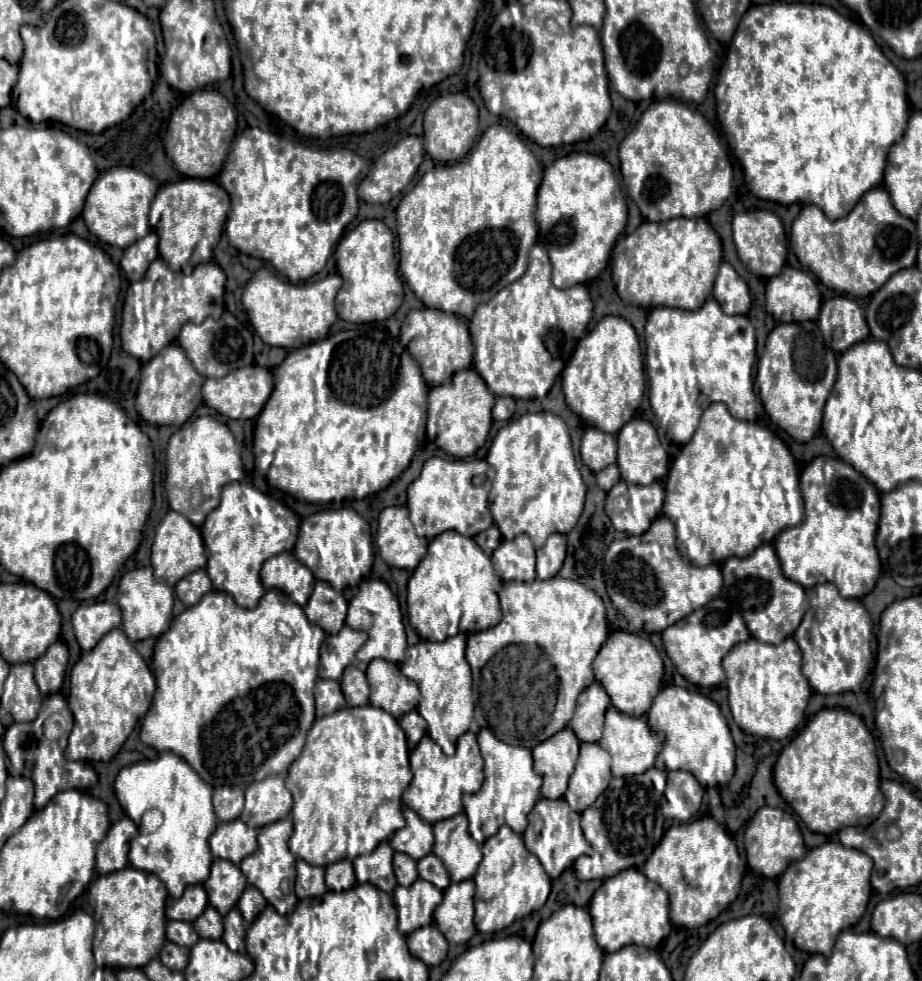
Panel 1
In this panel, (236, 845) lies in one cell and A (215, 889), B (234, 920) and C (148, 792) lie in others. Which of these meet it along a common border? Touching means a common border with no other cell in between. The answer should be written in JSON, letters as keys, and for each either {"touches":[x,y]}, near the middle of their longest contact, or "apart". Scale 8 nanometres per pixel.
{"A":{"touches":[227,860]},"B":"apart","C":{"touches":[209,843]}}

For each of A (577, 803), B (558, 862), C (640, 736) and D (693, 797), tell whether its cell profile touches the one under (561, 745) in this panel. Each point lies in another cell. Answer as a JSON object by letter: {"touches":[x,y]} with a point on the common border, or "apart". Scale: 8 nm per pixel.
{"A":{"touches":[572,770]},"B":{"touches":[550,798]},"C":"apart","D":"apart"}

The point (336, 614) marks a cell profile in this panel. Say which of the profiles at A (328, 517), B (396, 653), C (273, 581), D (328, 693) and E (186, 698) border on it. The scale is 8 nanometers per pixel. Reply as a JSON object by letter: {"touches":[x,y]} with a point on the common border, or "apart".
{"A":{"touches":[329,584]},"B":{"touches":[346,613]},"C":{"touches":[310,594]},"D":"apart","E":{"touches":[313,621]}}

